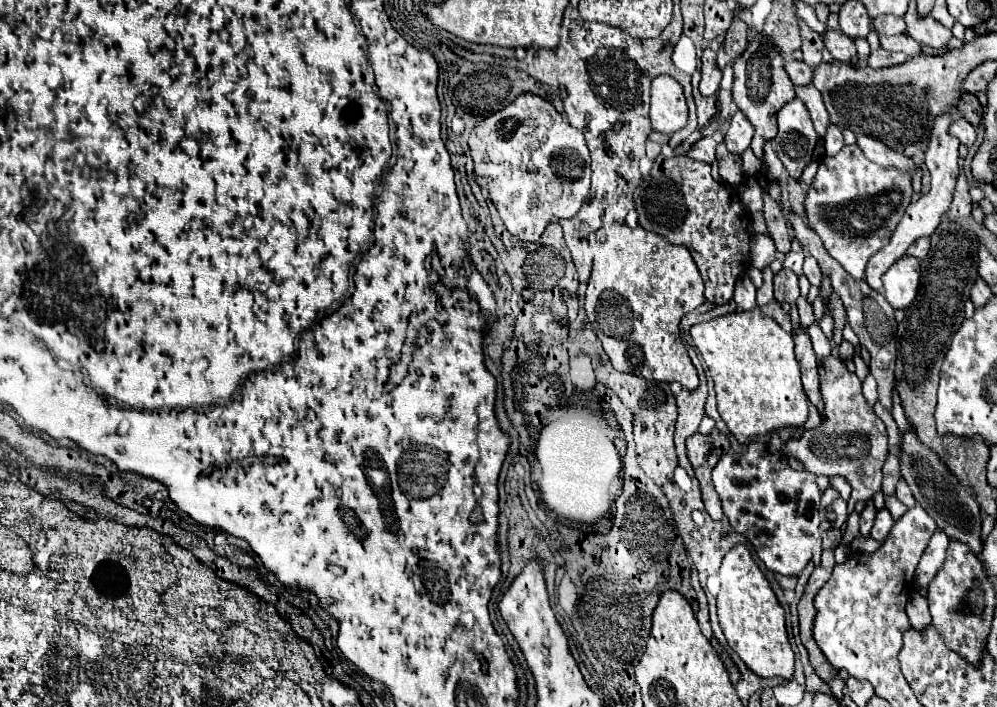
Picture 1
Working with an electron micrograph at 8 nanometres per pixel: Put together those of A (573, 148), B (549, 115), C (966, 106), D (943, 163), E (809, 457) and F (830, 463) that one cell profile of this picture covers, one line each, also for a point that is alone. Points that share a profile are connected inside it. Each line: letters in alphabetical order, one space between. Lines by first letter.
A B
C
D
E F

